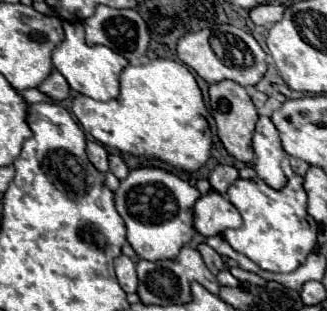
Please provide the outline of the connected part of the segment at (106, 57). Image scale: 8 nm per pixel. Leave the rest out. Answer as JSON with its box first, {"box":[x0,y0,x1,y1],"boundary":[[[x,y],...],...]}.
{"box":[53,22,129,102],"boundary":[[[63,22],[63,28],[65,28],[65,40],[53,52],[53,66],[65,76],[65,80],[69,82],[69,86],[75,92],[89,96],[93,100],[101,100],[101,102],[117,98],[117,94],[119,94],[119,74],[129,62],[125,58],[121,58],[121,54],[109,50],[107,46],[89,48],[85,44],[85,32],[83,32],[81,22],[75,22],[75,24]]]}

